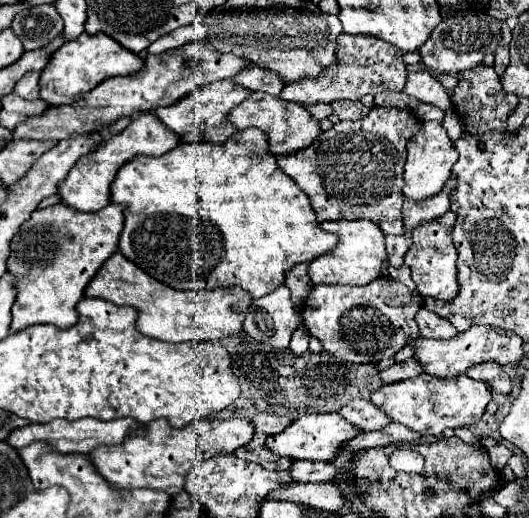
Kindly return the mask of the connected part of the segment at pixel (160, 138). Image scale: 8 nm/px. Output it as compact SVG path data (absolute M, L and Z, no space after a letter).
M141 113L135 121L131 121L125 131L111 135L97 151L83 155L71 167L69 175L61 181L61 185L57 185L57 195L63 205L73 207L77 211L99 211L109 205L109 187L125 161L135 155L163 155L177 143L179 137L175 133L169 133L169 129L165 129L165 125L161 125L161 121L157 121L153 113Z

